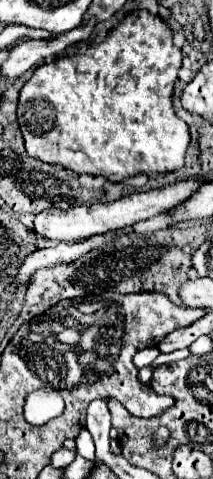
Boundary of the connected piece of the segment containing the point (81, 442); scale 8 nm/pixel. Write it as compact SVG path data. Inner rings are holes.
M82 428L80 430L80 434L76 436L76 450L78 450L78 454L84 458L84 460L90 460L90 462L94 462L96 460L96 456L94 456L94 440L92 440L92 436L90 436L90 432L86 430L86 428Z

